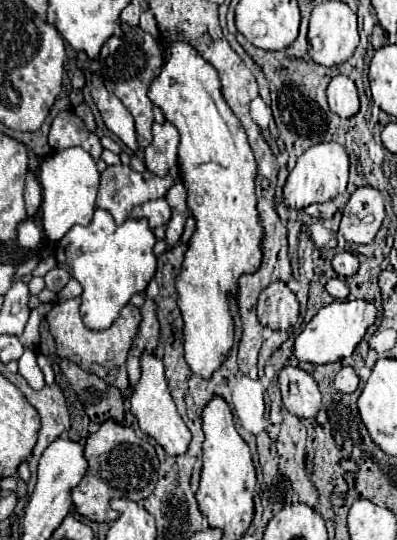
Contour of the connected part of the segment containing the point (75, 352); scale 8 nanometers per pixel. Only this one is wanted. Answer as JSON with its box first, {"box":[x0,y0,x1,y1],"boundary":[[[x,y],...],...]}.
{"box":[46,299,140,391],"boundary":[[[68,299],[62,303],[56,303],[50,313],[46,315],[46,321],[50,325],[50,333],[56,339],[56,353],[60,359],[68,359],[76,363],[80,369],[98,375],[108,385],[118,387],[120,391],[128,389],[128,373],[126,373],[126,357],[132,345],[132,339],[136,335],[138,323],[140,323],[140,309],[134,305],[126,305],[120,311],[120,317],[112,323],[112,327],[104,331],[92,331],[88,329],[80,319],[80,299]]]}

